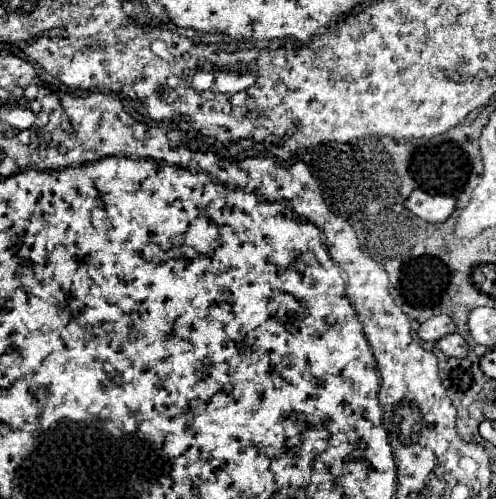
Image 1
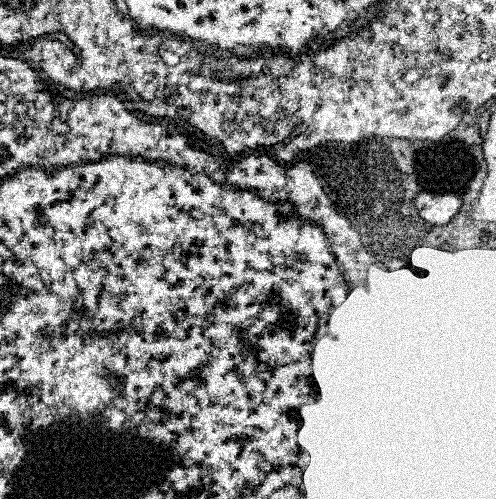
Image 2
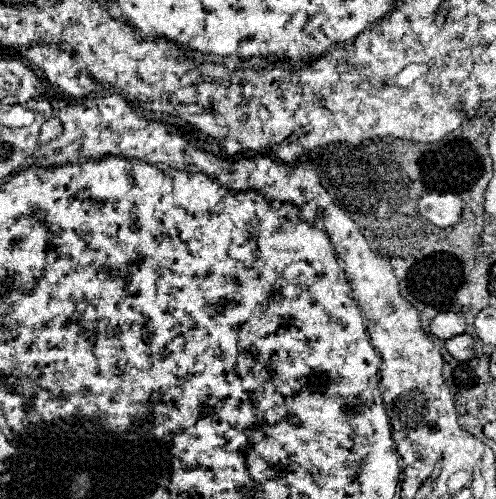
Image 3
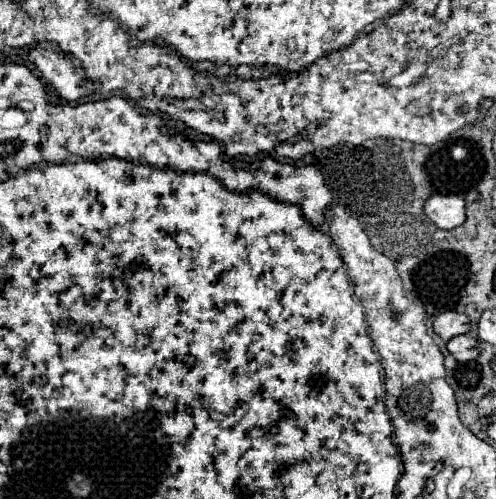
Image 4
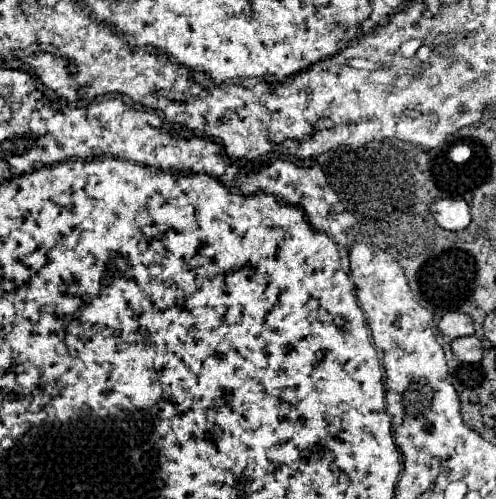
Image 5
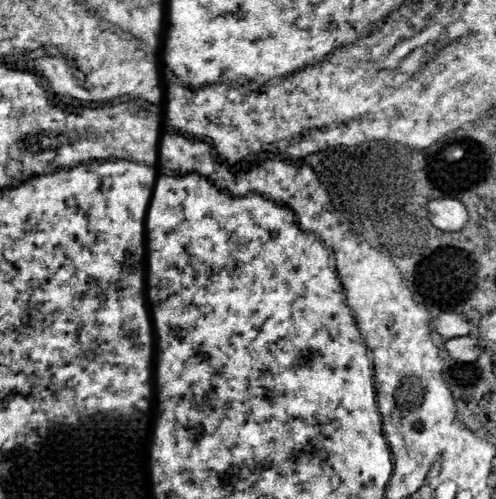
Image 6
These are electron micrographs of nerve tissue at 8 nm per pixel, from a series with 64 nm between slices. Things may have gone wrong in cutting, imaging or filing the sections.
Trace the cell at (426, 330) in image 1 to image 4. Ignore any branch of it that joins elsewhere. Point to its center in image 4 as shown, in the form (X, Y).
(449, 324)

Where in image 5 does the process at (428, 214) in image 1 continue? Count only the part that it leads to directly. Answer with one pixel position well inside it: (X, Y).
(453, 214)

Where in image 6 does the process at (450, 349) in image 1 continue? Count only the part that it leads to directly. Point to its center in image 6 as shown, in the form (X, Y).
(465, 349)

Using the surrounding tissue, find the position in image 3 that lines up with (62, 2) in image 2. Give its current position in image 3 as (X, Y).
(62, 2)

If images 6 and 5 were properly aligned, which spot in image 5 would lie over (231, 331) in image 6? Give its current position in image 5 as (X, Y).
(247, 332)

